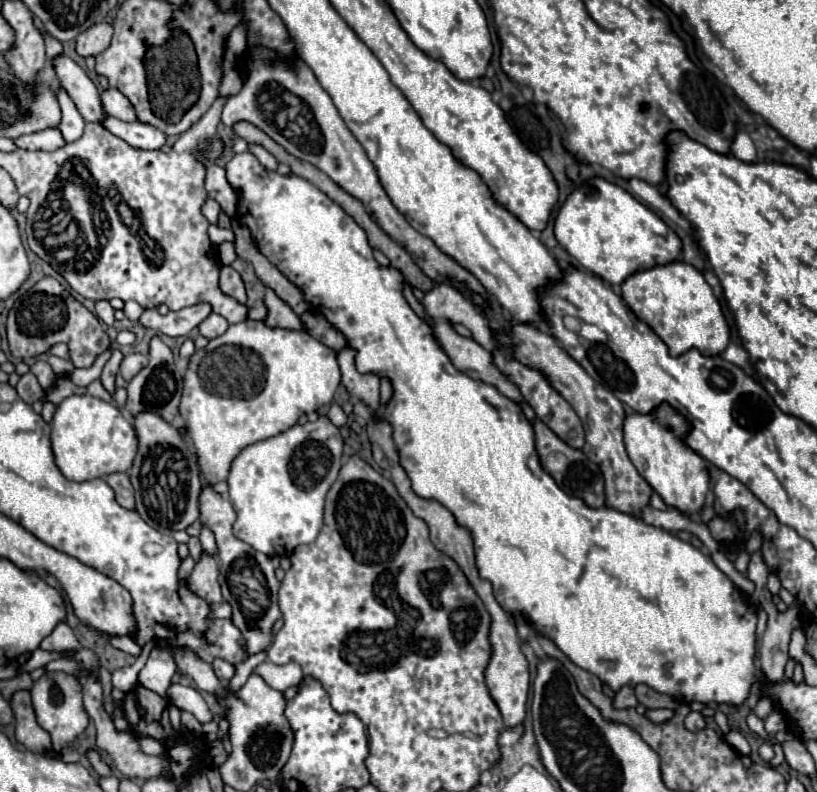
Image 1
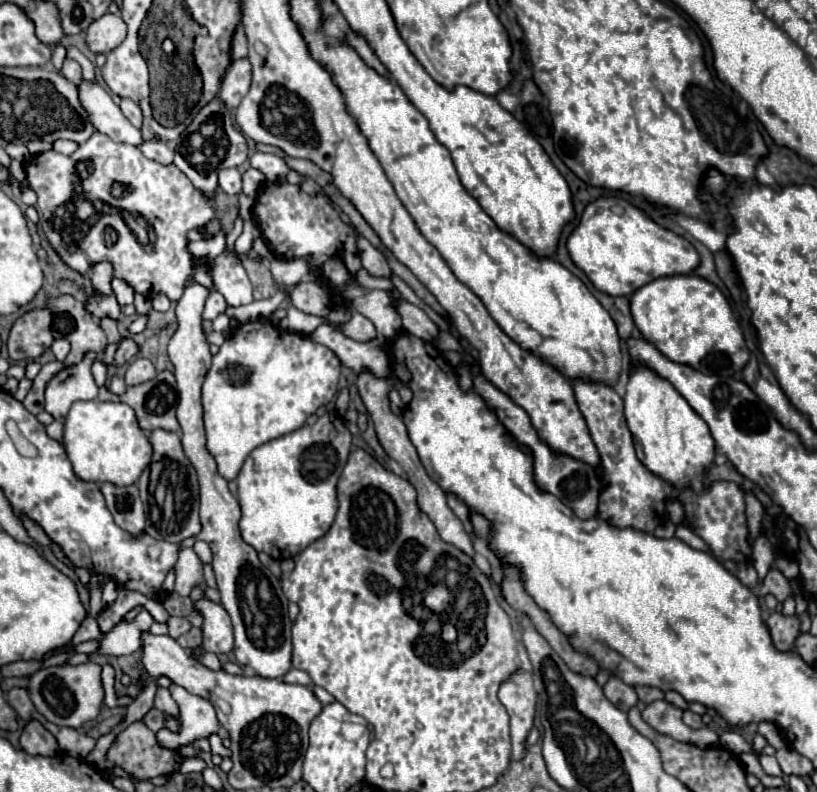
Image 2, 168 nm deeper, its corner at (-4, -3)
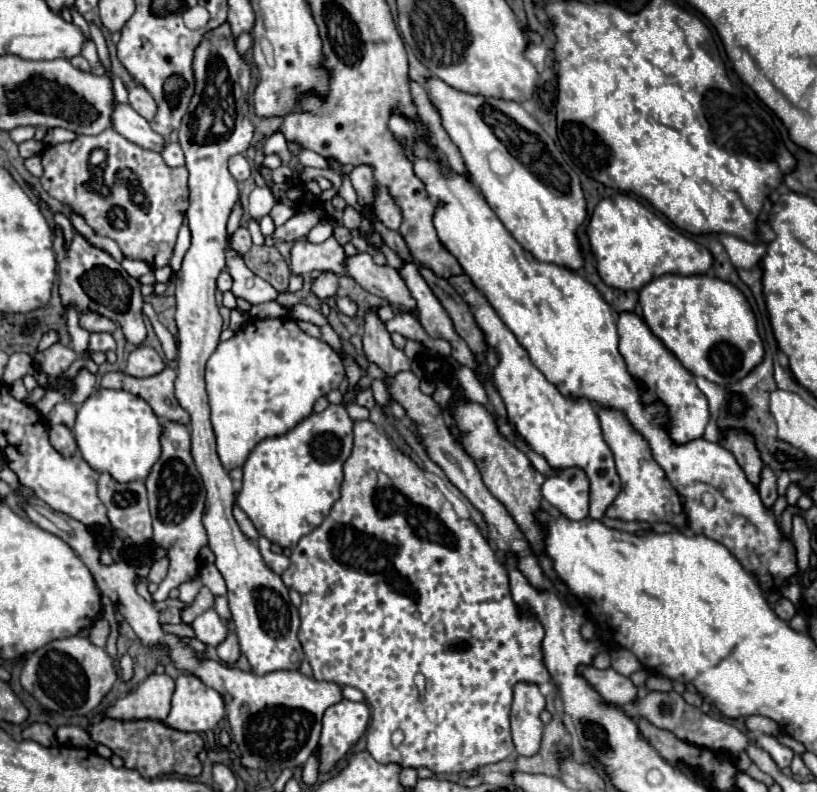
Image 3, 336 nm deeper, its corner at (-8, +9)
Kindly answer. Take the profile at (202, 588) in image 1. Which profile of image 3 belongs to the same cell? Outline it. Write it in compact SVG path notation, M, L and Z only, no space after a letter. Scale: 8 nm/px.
M235 630L227 632L227 638L217 646L217 654L225 664L233 664L239 658L239 640Z

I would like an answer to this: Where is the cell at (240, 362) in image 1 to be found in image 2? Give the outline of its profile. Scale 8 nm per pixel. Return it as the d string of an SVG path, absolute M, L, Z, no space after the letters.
M257 320L239 324L231 330L231 338L225 340L221 350L213 356L211 370L203 382L203 408L205 408L205 430L207 430L207 450L217 462L219 474L225 480L233 480L245 458L257 446L285 436L301 428L309 414L315 414L319 406L329 404L339 386L341 362L339 358L325 348L323 344L313 342L305 334L293 334L281 330L269 320Z

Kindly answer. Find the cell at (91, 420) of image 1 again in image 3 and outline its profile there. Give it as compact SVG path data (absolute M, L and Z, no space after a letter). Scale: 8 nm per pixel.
M95 390L77 410L77 420L73 426L73 434L79 446L81 456L87 460L87 464L97 472L109 472L117 482L129 482L129 480L145 480L149 474L149 468L157 462L157 456L161 456L161 422L149 408L141 396L135 396L127 390Z

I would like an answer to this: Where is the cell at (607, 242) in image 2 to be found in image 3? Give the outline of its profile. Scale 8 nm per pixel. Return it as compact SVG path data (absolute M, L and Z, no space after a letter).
M623 192L603 198L595 206L587 226L587 236L591 252L597 260L597 272L611 288L639 290L657 276L669 272L683 276L705 274L713 264L713 256L705 246L687 238L683 232L651 212L645 204Z

